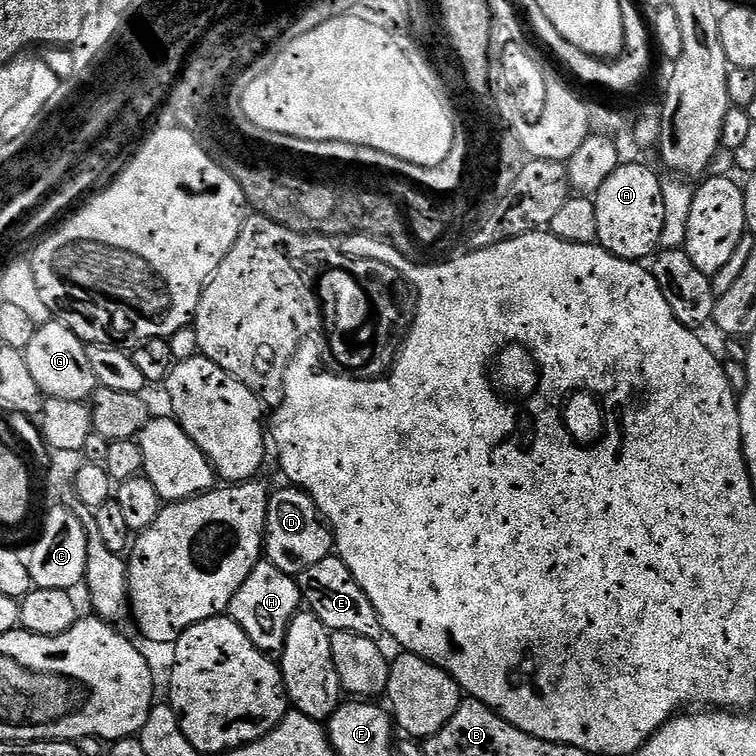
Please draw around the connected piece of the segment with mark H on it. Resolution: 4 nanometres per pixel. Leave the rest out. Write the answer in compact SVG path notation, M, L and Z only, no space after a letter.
M264 558L254 566L254 570L250 570L250 578L242 582L238 594L234 594L227 615L244 631L246 638L250 638L254 646L258 646L258 650L279 654L284 651L290 622L301 608L302 597L297 577L278 570L278 566Z

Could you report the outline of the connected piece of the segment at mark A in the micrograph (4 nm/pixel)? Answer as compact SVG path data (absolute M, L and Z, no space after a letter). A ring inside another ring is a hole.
M621 163L614 174L602 182L600 189L594 193L594 199L598 210L596 238L600 247L618 258L637 262L647 261L660 248L662 226L666 222L666 206L662 180L656 177L654 169L644 164Z

